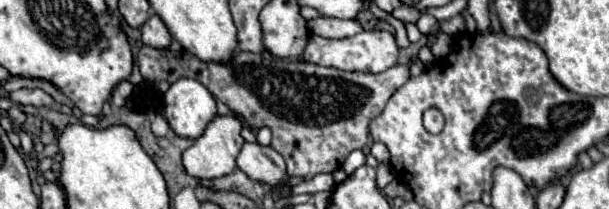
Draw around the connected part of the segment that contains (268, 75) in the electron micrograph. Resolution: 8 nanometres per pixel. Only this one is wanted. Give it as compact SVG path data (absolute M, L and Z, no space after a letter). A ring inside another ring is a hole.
M148 45L140 47L136 61L144 81L148 83L160 83L160 81L174 83L182 77L196 79L202 85L206 85L216 99L226 103L252 129L260 129L268 125L272 129L272 149L276 149L286 159L288 175L290 177L300 175L304 179L310 179L322 171L340 169L350 151L362 149L368 141L370 121L382 113L392 93L400 85L404 85L410 77L410 65L394 65L388 71L374 75L374 73L358 73L358 71L340 71L334 67L320 67L304 61L270 59L248 51L234 53L226 63L204 63L188 51L176 53L170 49L156 49Z

